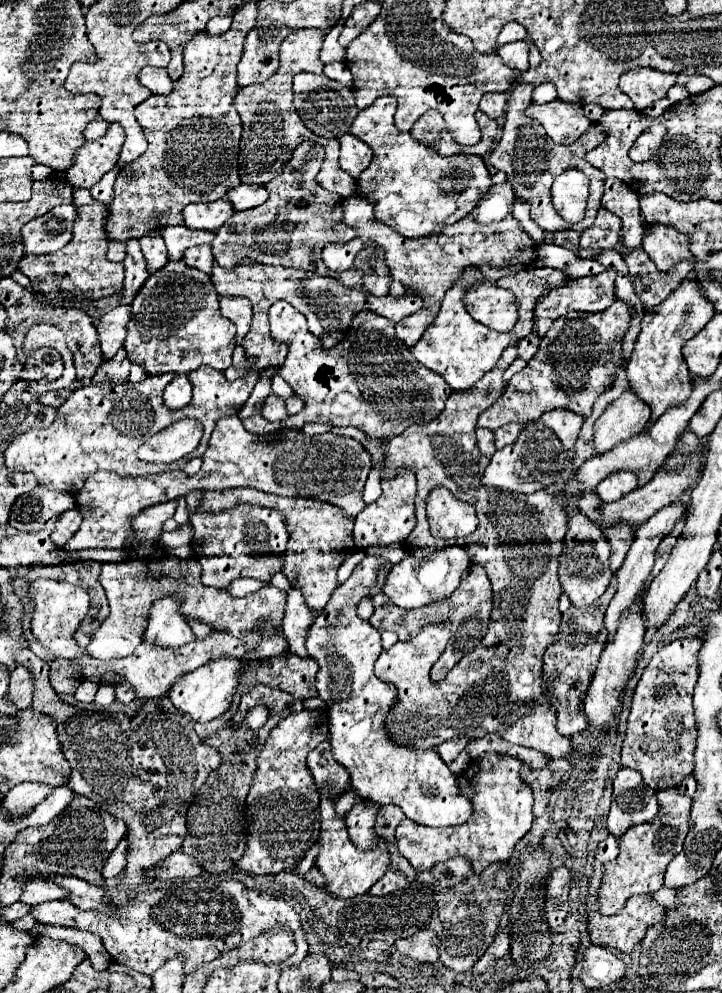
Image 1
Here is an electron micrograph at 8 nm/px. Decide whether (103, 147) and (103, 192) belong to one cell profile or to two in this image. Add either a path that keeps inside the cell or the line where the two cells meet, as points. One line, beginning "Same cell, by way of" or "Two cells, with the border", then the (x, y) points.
Two cells, with the border (89, 189), (92, 188), (92, 186), (95, 186), (105, 175), (107, 175), (108, 172), (112, 171), (112, 168), (115, 168), (115, 165), (117, 165)

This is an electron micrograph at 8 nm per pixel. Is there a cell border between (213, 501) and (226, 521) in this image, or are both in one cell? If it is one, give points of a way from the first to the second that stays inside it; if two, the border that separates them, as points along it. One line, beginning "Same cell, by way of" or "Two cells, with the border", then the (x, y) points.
Two cells, with the border (204, 492), (200, 507), (198, 508), (199, 512), (205, 511), (217, 514), (231, 510), (241, 503), (261, 506), (265, 509), (276, 509), (280, 512)

